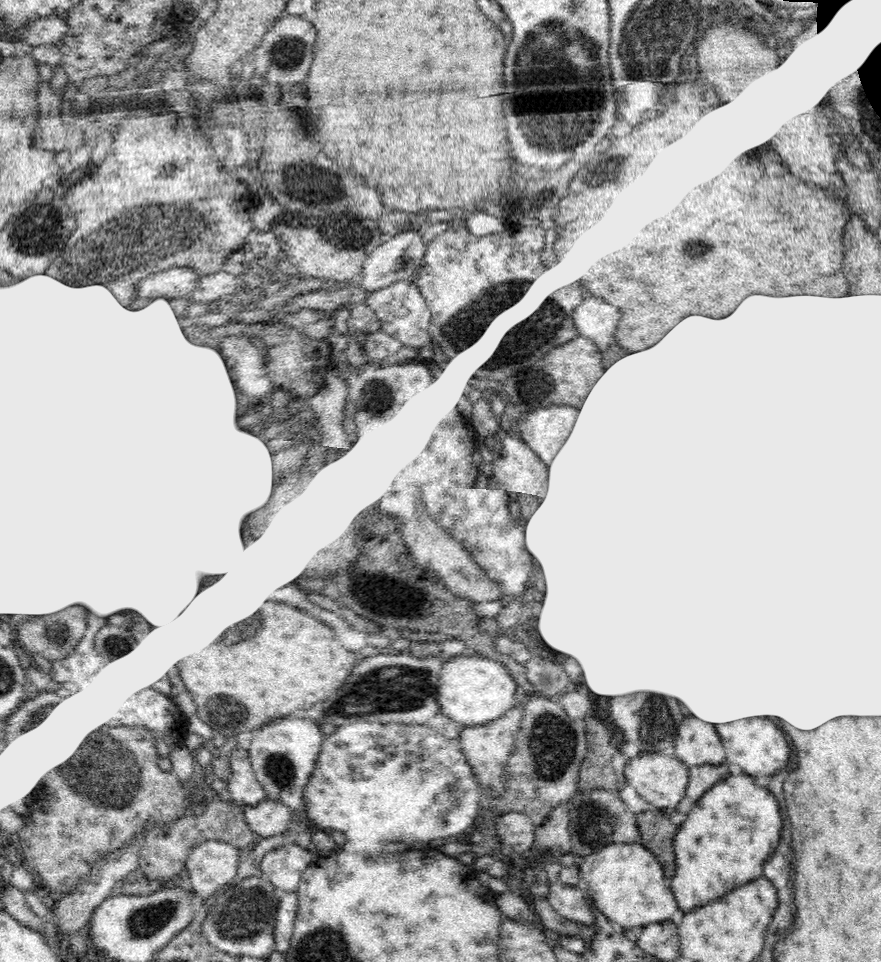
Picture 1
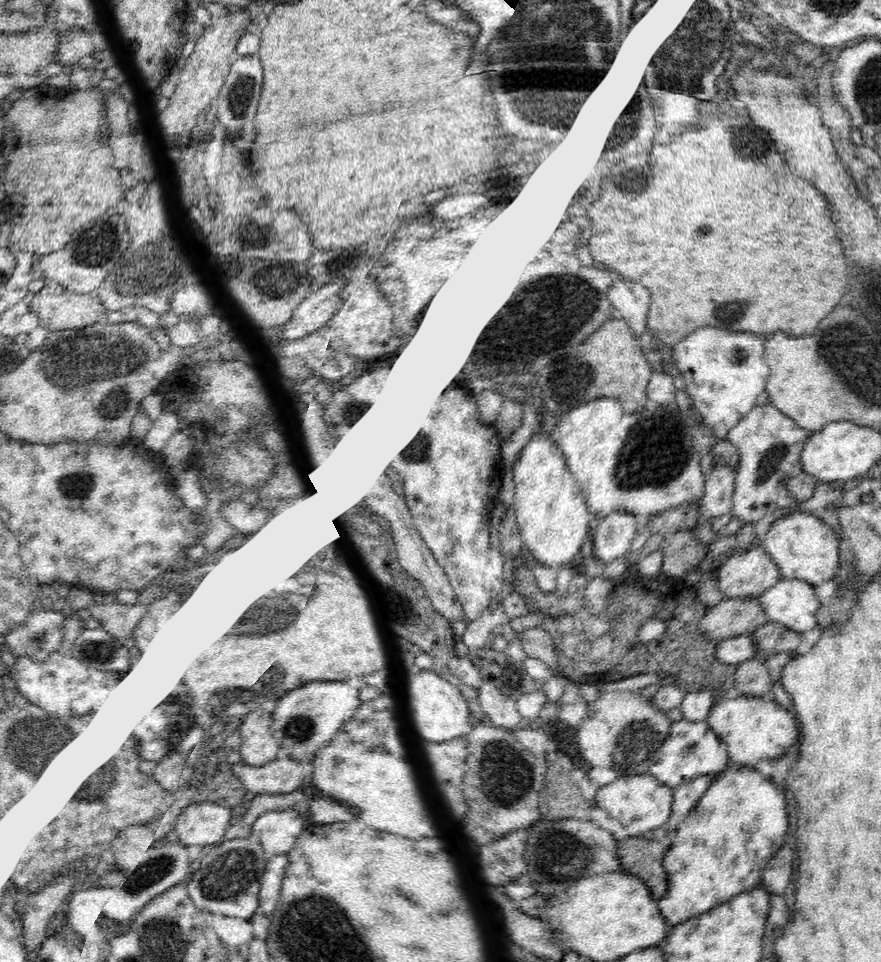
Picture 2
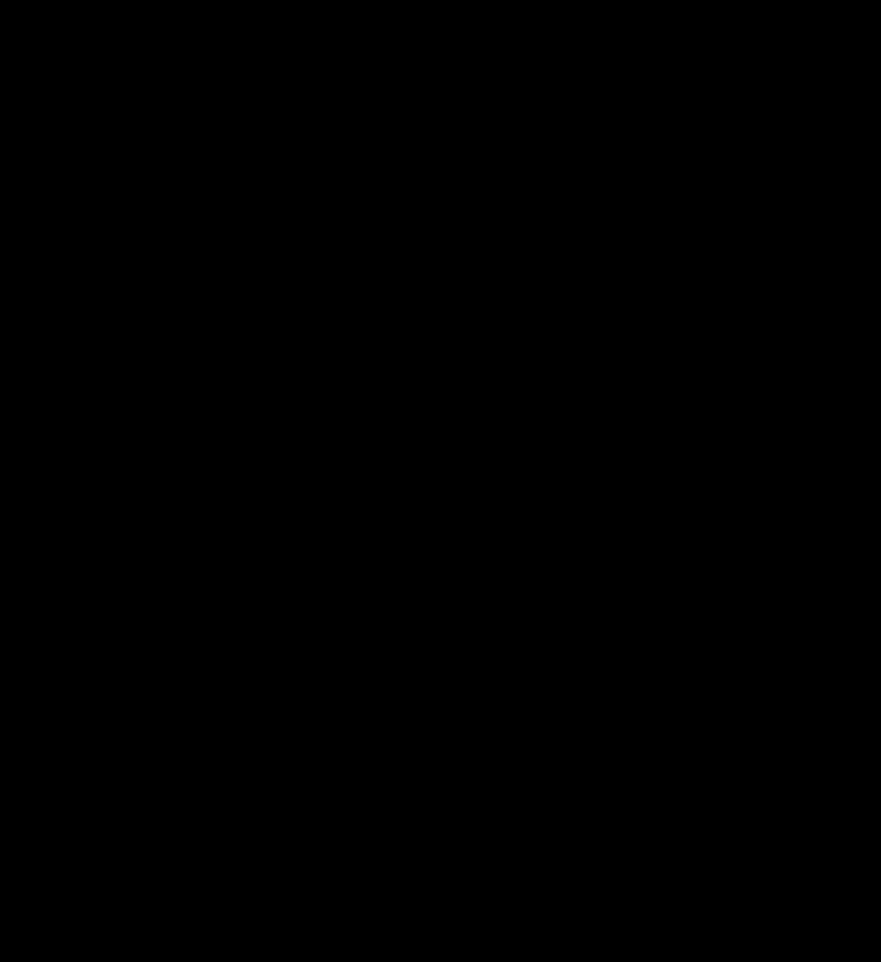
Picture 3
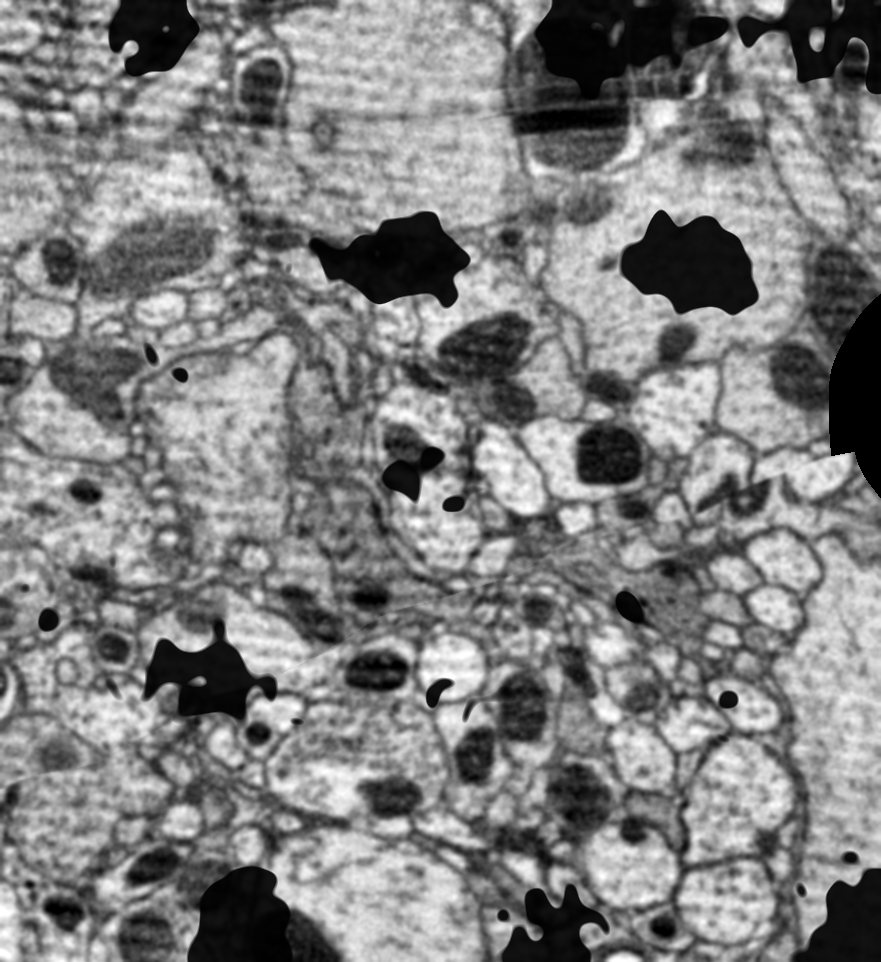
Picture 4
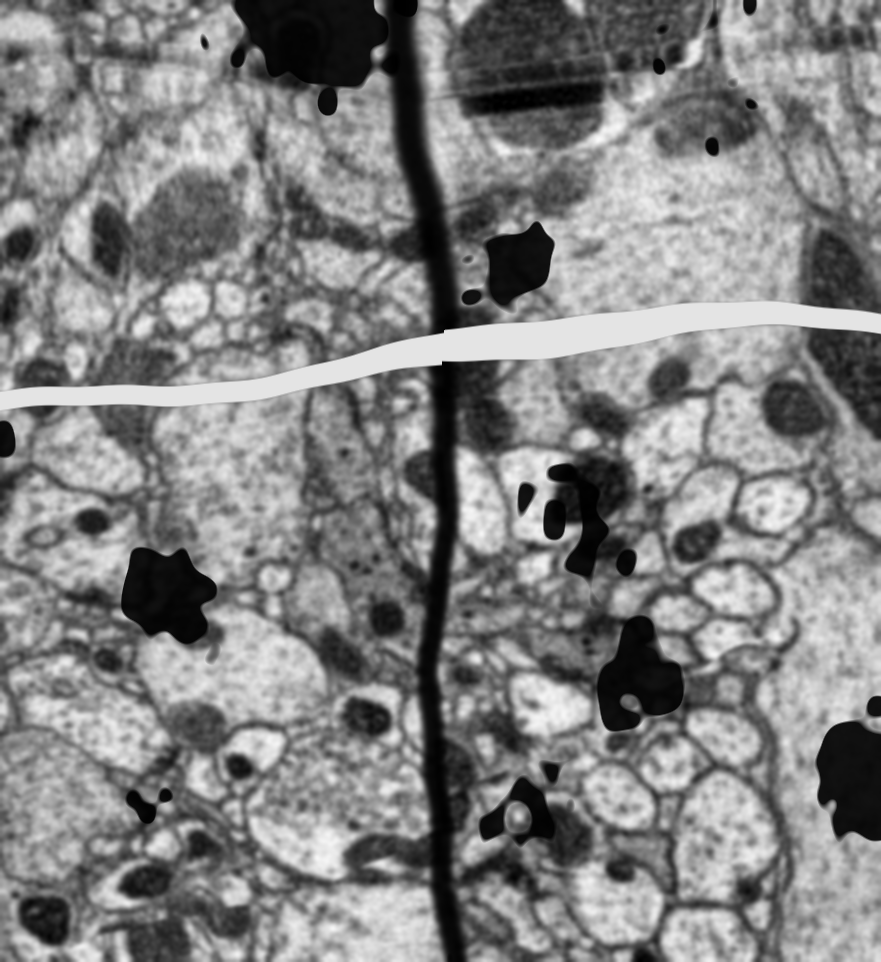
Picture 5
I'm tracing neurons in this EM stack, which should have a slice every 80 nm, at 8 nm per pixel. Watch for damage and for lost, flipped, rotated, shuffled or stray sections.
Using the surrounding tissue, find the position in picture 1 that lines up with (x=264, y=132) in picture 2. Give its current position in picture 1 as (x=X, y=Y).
(x=322, y=94)

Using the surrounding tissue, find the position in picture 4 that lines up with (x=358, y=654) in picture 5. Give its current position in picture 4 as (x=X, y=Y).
(x=339, y=635)

